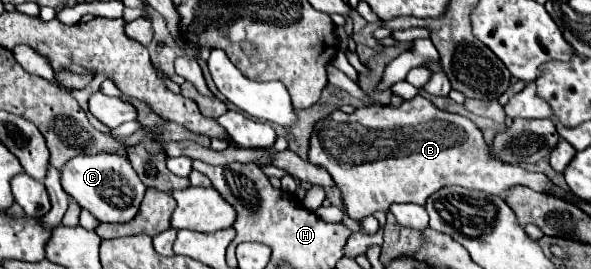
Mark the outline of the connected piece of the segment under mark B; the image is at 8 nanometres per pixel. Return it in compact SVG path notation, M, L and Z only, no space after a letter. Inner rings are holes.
M421 95L403 101L399 107L359 107L351 115L335 111L317 123L311 135L309 161L329 171L341 189L345 213L355 221L377 211L389 213L393 203L425 205L427 197L447 185L491 195L505 195L515 185L525 185L539 193L545 189L545 181L555 185L543 173L531 173L493 157L481 129L471 119L441 111ZM365 151L385 151L385 159L369 159Z

